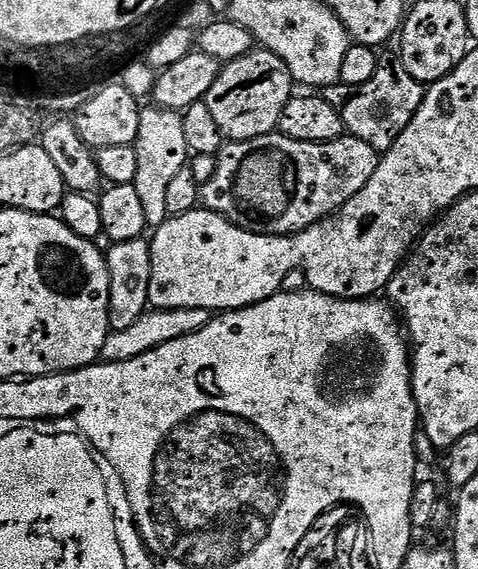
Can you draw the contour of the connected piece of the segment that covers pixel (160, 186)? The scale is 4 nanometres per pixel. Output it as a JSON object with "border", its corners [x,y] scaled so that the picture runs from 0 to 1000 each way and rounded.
{"border":[[[301,188],[295,195],[295,221],[287,221],[287,243],[278,255],[287,271],[287,313],[280,325],[303,367],[308,399],[322,404],[337,399],[354,385],[354,367],[349,350],[345,350],[349,330],[358,325],[362,311],[383,295],[393,293],[395,269],[387,250],[387,214],[381,202],[351,190],[314,188]]]}

